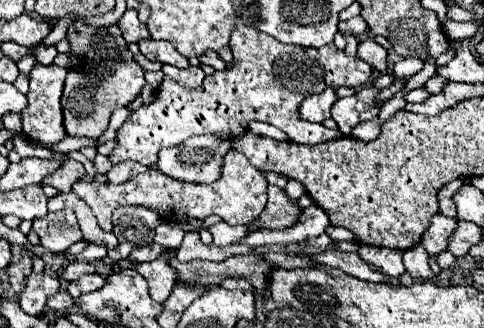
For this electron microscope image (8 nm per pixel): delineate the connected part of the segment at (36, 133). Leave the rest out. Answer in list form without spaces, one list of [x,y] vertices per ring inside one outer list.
[[[35,64],[29,76],[29,84],[31,90],[27,94],[29,106],[23,112],[23,132],[33,138],[39,140],[43,144],[57,144],[59,140],[63,140],[65,128],[63,128],[63,112],[61,112],[61,94],[63,94],[63,84],[65,84],[65,68],[55,66],[55,64]]]

